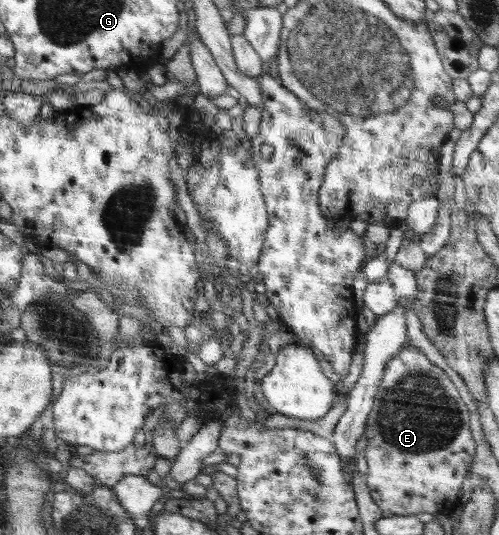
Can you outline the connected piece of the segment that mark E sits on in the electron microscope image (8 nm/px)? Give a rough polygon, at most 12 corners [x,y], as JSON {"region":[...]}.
{"region":[[410,344],[368,414],[365,477],[391,515],[450,515],[470,412]]}

